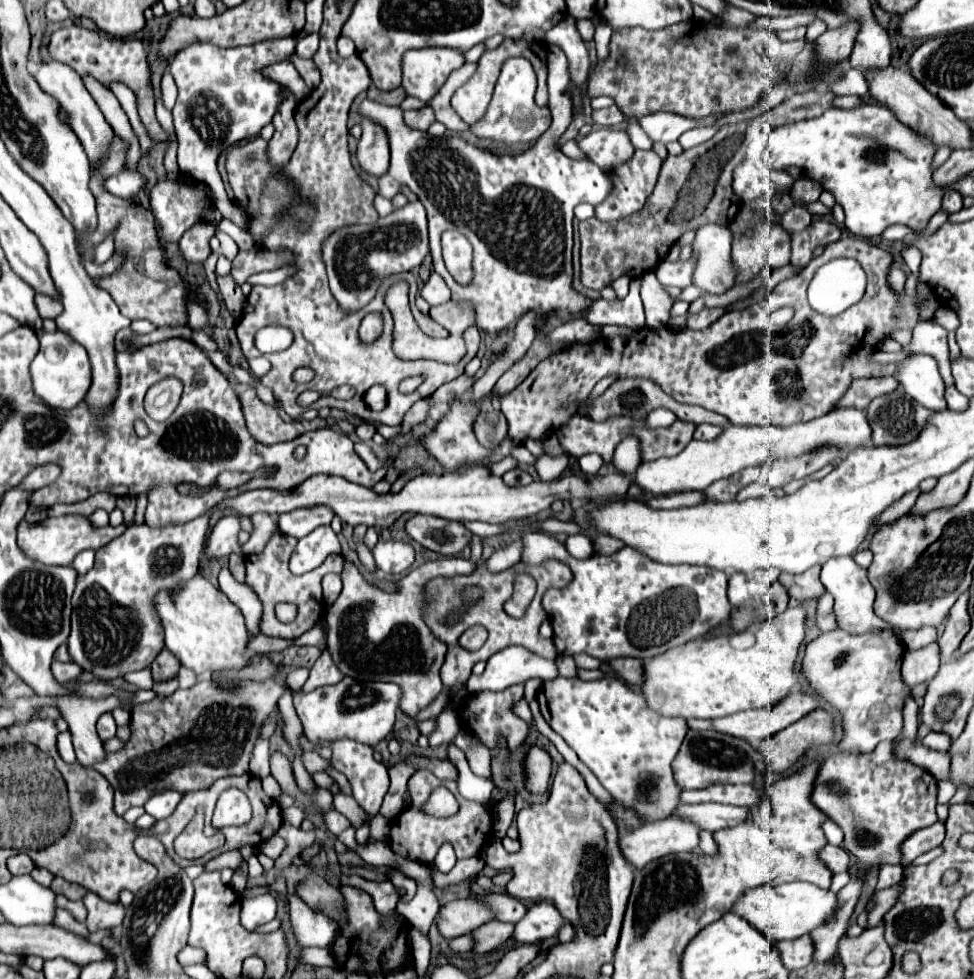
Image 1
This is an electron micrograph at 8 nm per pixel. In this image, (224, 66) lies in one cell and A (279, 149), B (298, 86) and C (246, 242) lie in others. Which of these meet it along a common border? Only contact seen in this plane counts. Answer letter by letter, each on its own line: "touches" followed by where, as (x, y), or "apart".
A: touches (279, 105)
B: touches (271, 77)
C: touches (236, 223)

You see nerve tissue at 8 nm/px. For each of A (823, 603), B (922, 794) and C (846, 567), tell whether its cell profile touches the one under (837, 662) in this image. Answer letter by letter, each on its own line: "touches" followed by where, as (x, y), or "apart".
A: touches (830, 630)
B: touches (862, 752)
C: touches (863, 633)

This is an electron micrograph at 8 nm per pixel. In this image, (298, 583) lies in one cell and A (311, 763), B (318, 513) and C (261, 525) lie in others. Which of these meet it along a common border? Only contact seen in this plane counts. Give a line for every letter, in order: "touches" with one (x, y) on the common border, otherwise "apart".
A: apart
B: touches (287, 533)
C: touches (265, 545)

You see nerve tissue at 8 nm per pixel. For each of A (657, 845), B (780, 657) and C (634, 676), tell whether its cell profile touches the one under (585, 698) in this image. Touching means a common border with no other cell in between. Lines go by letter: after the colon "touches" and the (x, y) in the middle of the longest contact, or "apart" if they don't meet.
A: touches (656, 820)
B: touches (657, 711)
C: touches (628, 684)

